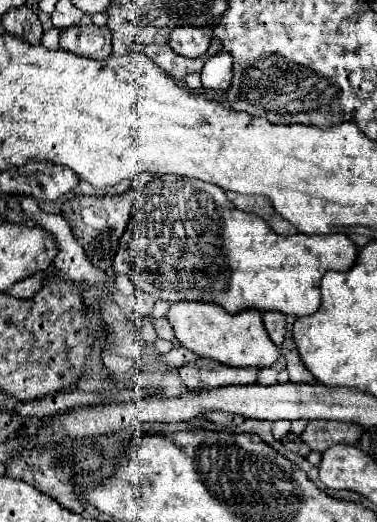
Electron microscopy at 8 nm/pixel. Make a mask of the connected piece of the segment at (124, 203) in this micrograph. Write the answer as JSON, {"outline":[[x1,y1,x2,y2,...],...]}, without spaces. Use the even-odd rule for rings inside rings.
{"outline":[[127,190,119,196,75,196,63,206,61,216,71,226,73,238,83,246,85,256,97,270,113,270,113,256,119,248,119,238,131,216,137,190]]}

